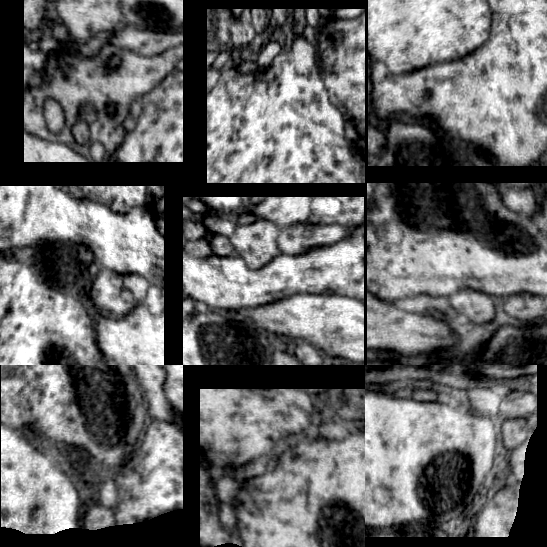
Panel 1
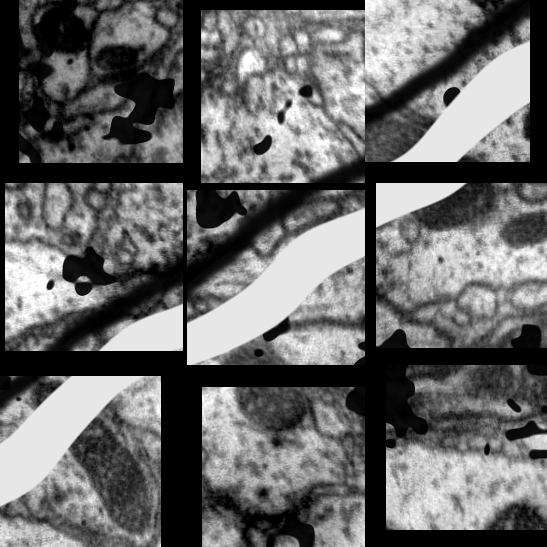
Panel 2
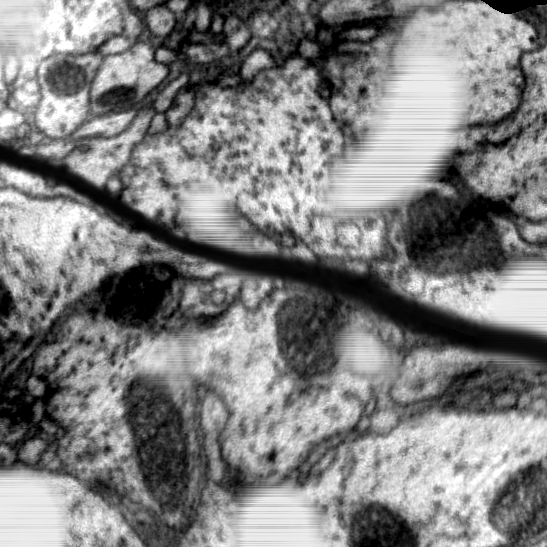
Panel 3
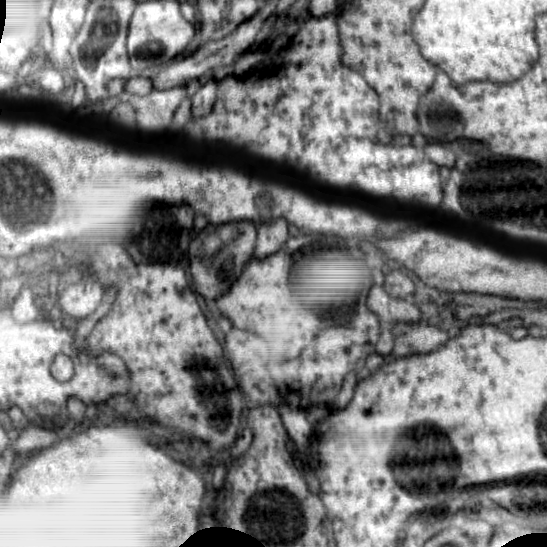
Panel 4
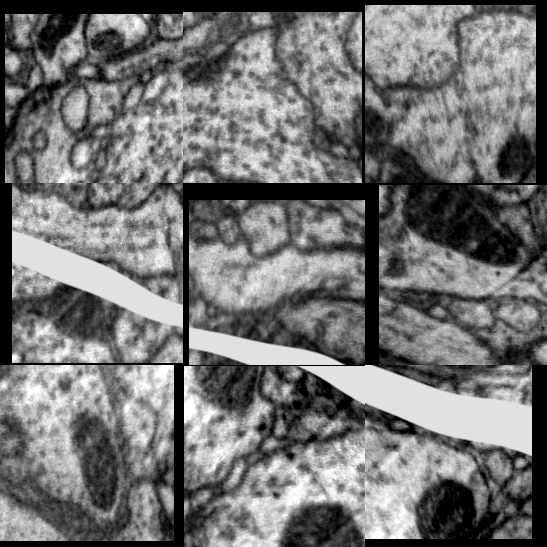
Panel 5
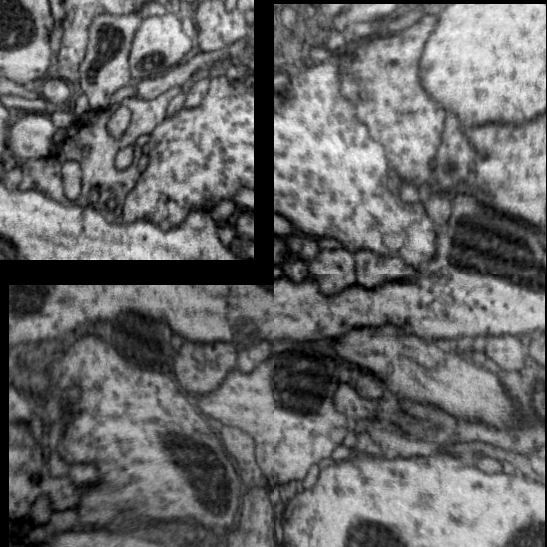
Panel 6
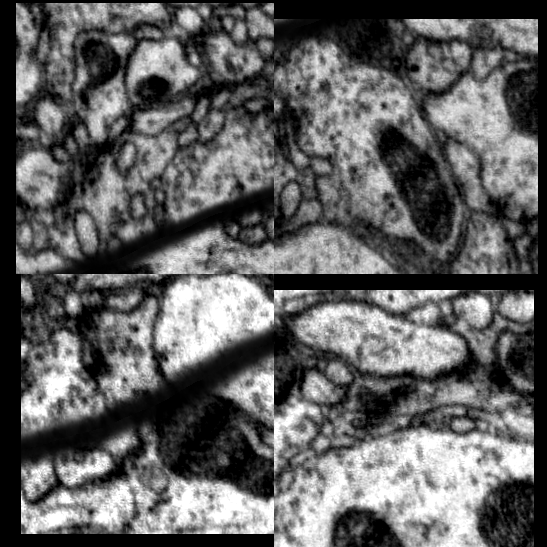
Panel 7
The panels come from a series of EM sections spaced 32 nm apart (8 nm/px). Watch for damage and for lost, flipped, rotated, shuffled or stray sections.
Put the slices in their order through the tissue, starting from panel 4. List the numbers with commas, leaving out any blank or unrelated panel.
4, 5, 6, 7, 1, 3, 2

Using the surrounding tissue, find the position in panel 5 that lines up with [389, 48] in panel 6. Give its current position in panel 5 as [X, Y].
[325, 16]

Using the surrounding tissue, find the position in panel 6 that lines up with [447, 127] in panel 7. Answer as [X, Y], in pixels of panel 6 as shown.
[220, 416]

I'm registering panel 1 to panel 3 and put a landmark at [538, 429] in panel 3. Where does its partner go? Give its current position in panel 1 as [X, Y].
[458, 422]

